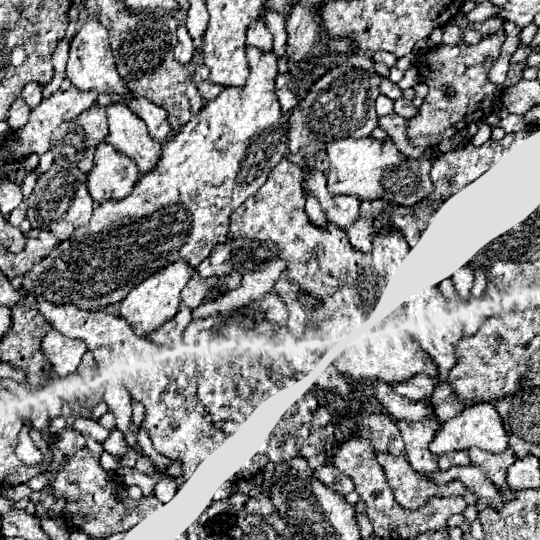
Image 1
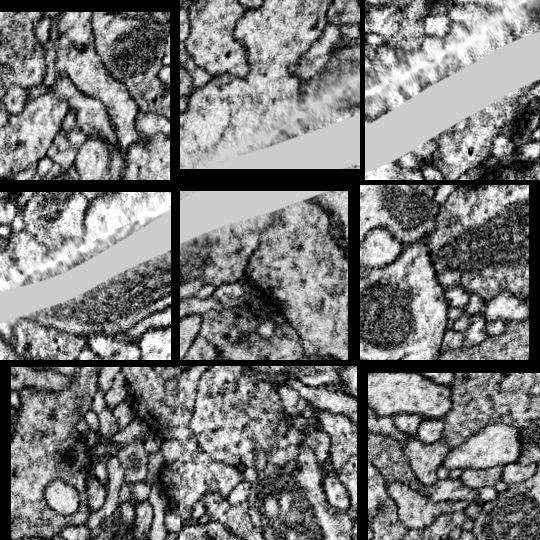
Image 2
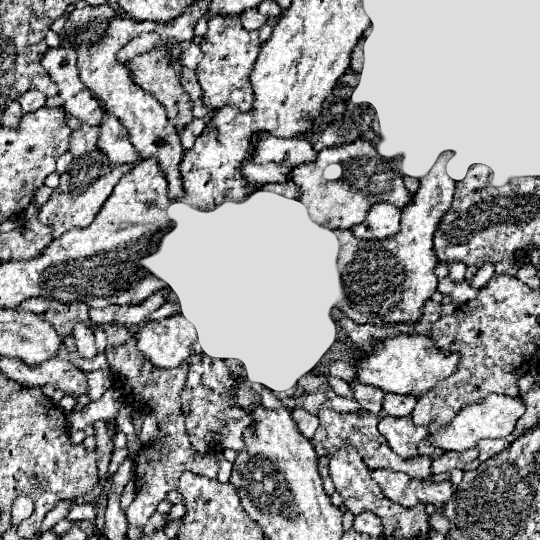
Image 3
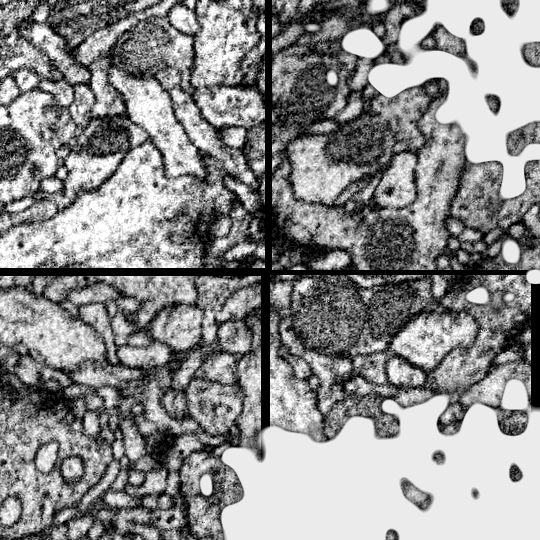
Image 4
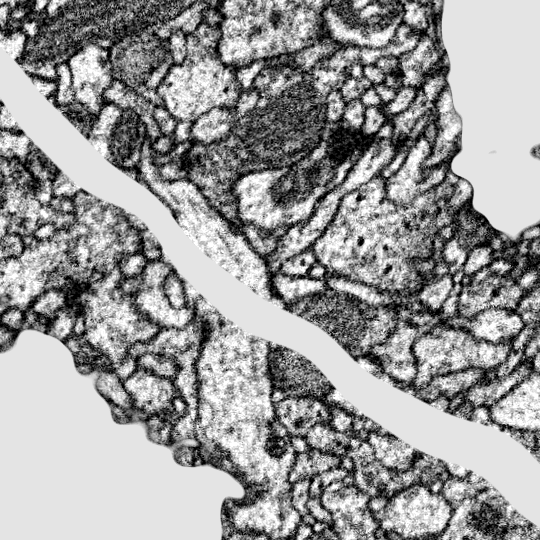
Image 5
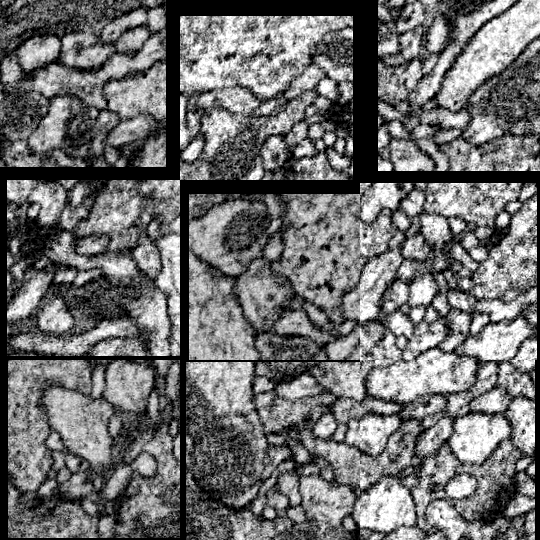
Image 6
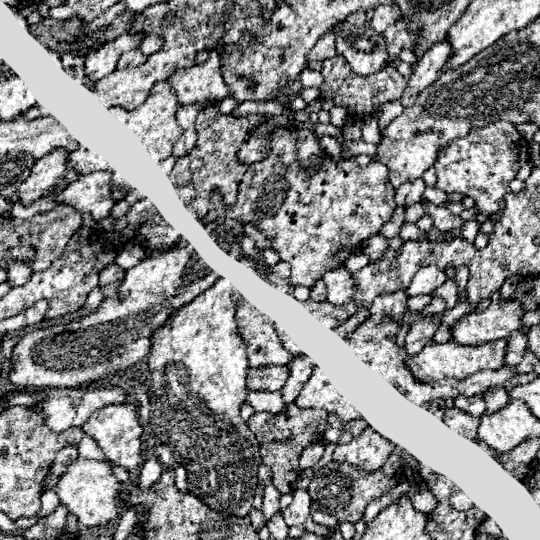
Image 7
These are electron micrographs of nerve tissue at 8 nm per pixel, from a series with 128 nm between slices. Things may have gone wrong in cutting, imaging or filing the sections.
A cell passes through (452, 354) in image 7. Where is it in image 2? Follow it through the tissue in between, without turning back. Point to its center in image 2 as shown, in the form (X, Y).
(391, 394)

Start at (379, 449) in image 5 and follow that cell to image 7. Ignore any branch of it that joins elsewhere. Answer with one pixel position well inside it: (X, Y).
(370, 451)

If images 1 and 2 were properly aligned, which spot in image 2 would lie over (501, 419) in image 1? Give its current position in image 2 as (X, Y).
(505, 436)

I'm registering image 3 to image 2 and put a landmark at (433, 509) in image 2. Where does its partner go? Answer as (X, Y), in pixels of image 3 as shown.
(414, 488)

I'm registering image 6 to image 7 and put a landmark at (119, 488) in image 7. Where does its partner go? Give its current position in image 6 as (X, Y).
(125, 448)

